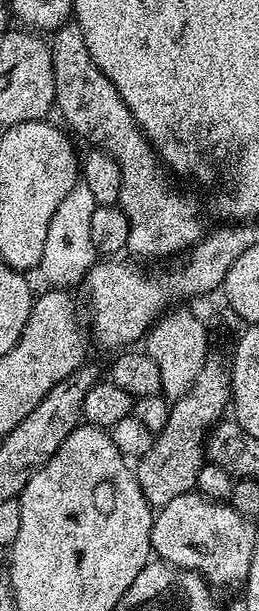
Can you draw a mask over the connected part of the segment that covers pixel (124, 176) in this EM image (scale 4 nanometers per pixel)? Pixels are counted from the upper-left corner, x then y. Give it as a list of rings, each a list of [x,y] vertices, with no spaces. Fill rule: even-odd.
[[[68,21],[56,27],[49,46],[53,57],[55,107],[63,114],[66,126],[91,143],[87,145],[94,150],[109,153],[109,157],[121,165],[121,197],[117,206],[125,213],[129,225],[126,250],[132,251],[132,256],[140,255],[135,256],[140,260],[167,261],[176,253],[194,247],[205,235],[198,197],[186,195],[171,184],[172,176],[137,125],[133,113],[129,113],[129,105],[125,105],[113,81],[109,81],[93,61],[89,45],[85,45],[85,33],[81,33],[78,23]]]

